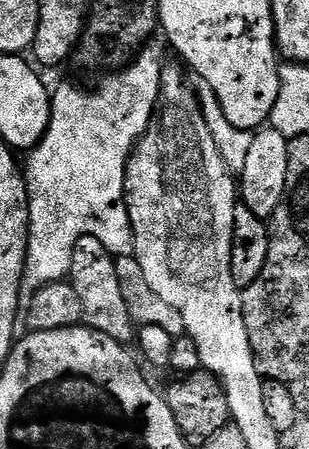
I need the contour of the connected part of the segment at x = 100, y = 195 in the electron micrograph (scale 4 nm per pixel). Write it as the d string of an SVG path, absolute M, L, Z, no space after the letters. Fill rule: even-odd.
M145 47L131 63L119 71L112 71L97 89L79 89L76 85L60 85L51 94L52 114L48 130L36 148L27 154L26 180L28 182L28 254L20 284L18 307L21 311L30 307L36 290L52 281L62 281L72 268L74 243L83 237L93 237L111 251L113 257L133 256L132 228L128 205L124 202L124 172L128 157L144 134L152 108L156 105L160 90L160 74L166 68L164 57L153 47Z

